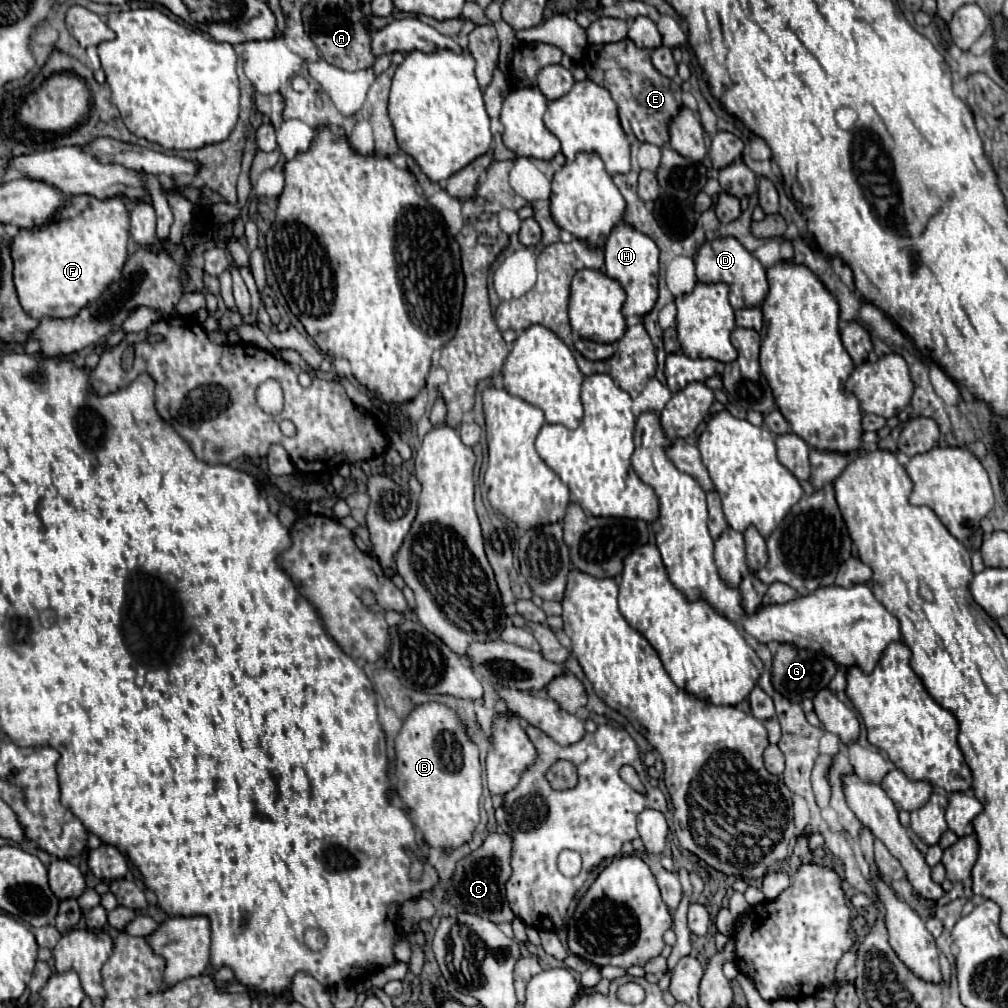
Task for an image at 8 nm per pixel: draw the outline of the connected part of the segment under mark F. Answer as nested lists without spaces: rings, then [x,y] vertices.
[[[74,196],[72,206],[60,210],[56,214],[56,222],[48,222],[34,230],[20,230],[20,234],[12,240],[12,258],[14,258],[14,284],[18,290],[18,298],[22,308],[32,318],[72,318],[86,304],[98,300],[102,288],[108,288],[118,276],[122,276],[124,262],[128,258],[128,210],[122,198],[98,200],[92,196]]]

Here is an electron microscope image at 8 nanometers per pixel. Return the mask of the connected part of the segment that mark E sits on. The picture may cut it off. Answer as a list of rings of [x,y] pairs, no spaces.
[[[628,38],[604,46],[588,46],[582,66],[592,82],[604,86],[612,94],[620,116],[628,118],[630,128],[640,142],[656,146],[668,144],[668,126],[682,108],[682,88],[654,68],[646,48],[638,48]]]

